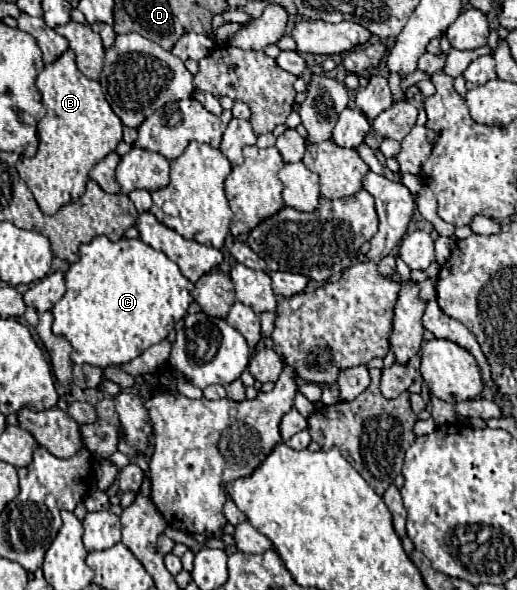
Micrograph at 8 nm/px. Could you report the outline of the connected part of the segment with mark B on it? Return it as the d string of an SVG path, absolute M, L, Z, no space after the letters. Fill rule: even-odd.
M72 50L44 66L36 78L36 88L46 108L46 116L38 122L38 152L32 160L18 160L16 170L34 194L40 210L54 214L60 206L82 196L88 172L106 154L116 150L124 126L106 102L102 86L76 68Z

